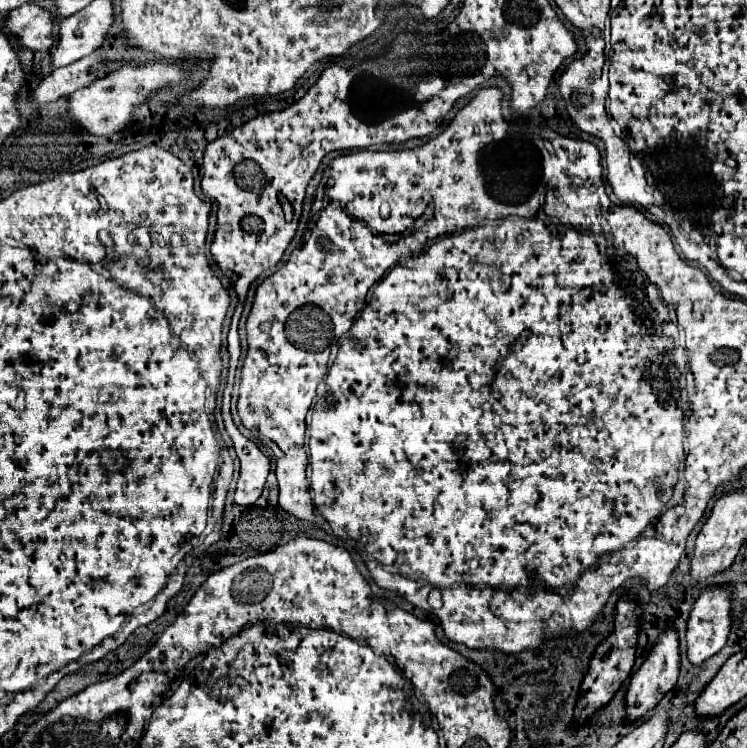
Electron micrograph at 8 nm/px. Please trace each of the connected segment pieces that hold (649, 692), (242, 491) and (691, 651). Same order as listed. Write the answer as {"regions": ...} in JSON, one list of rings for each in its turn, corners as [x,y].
{"regions":[[[[673,627],[665,629],[665,633],[659,637],[659,641],[653,645],[649,651],[647,661],[641,665],[637,673],[631,675],[629,689],[627,689],[627,719],[637,719],[651,711],[665,693],[669,693],[679,677],[679,667],[681,667],[681,653],[679,653],[679,637]]],[[[225,409],[225,417],[227,417],[225,429],[233,439],[233,447],[241,461],[241,475],[239,475],[237,489],[235,489],[235,501],[239,505],[253,505],[261,497],[271,463],[269,463],[269,457],[263,455],[251,439],[239,433],[239,429],[229,419],[227,409]]],[[[725,587],[719,589],[707,589],[699,595],[699,599],[693,605],[693,611],[689,615],[687,623],[687,655],[689,661],[699,665],[711,655],[719,653],[723,645],[727,643],[727,635],[731,631],[731,591]]]]}

